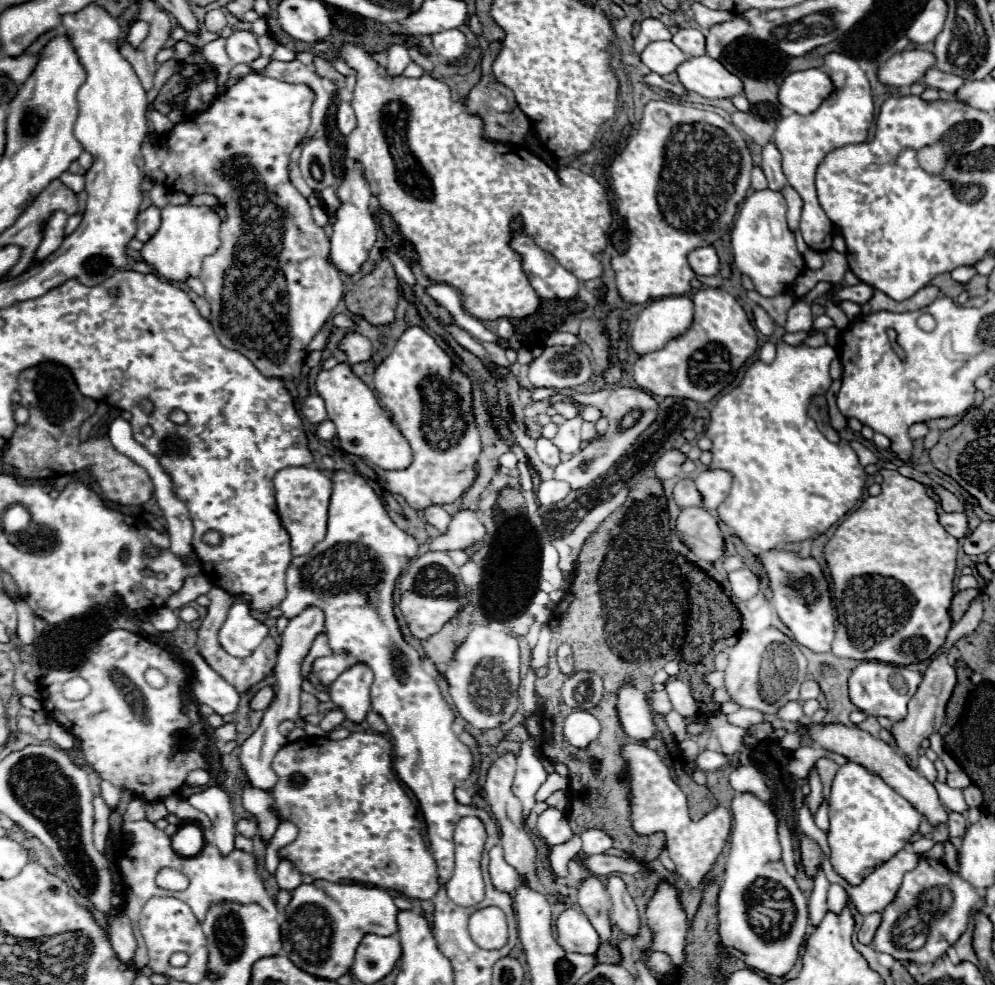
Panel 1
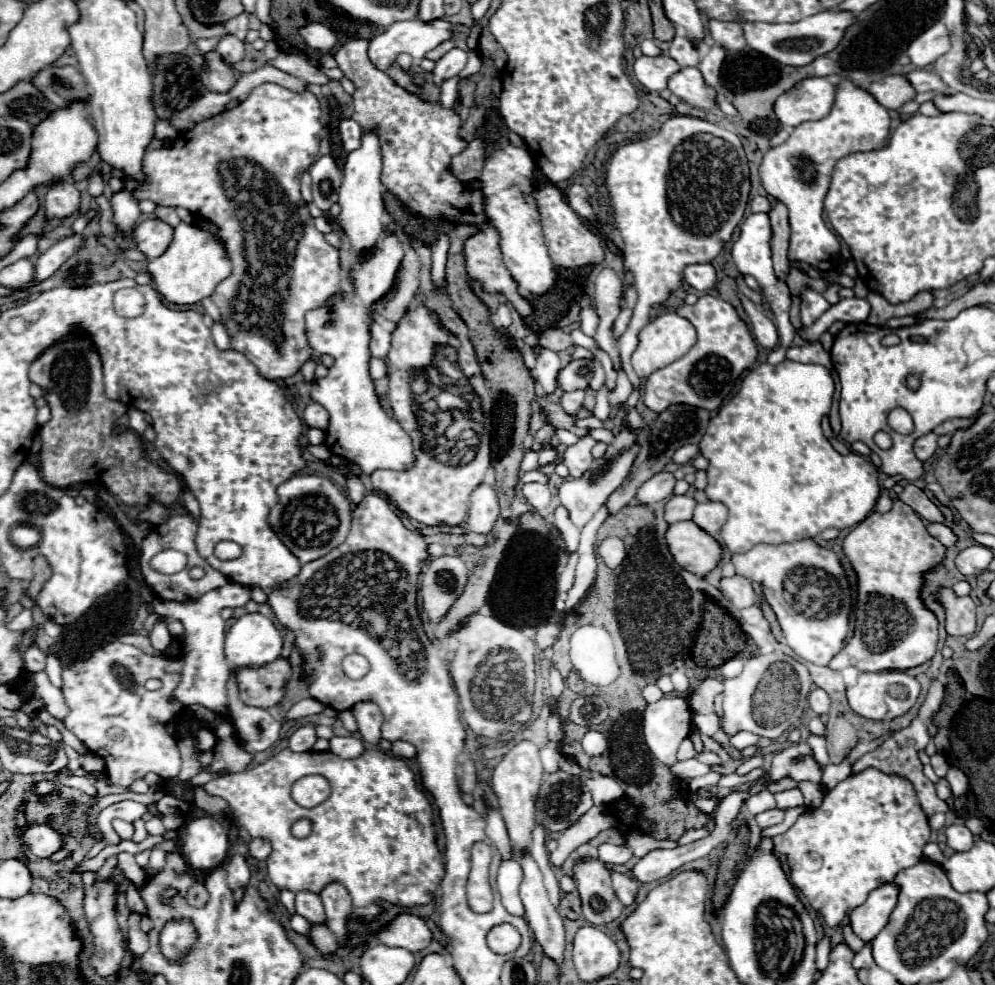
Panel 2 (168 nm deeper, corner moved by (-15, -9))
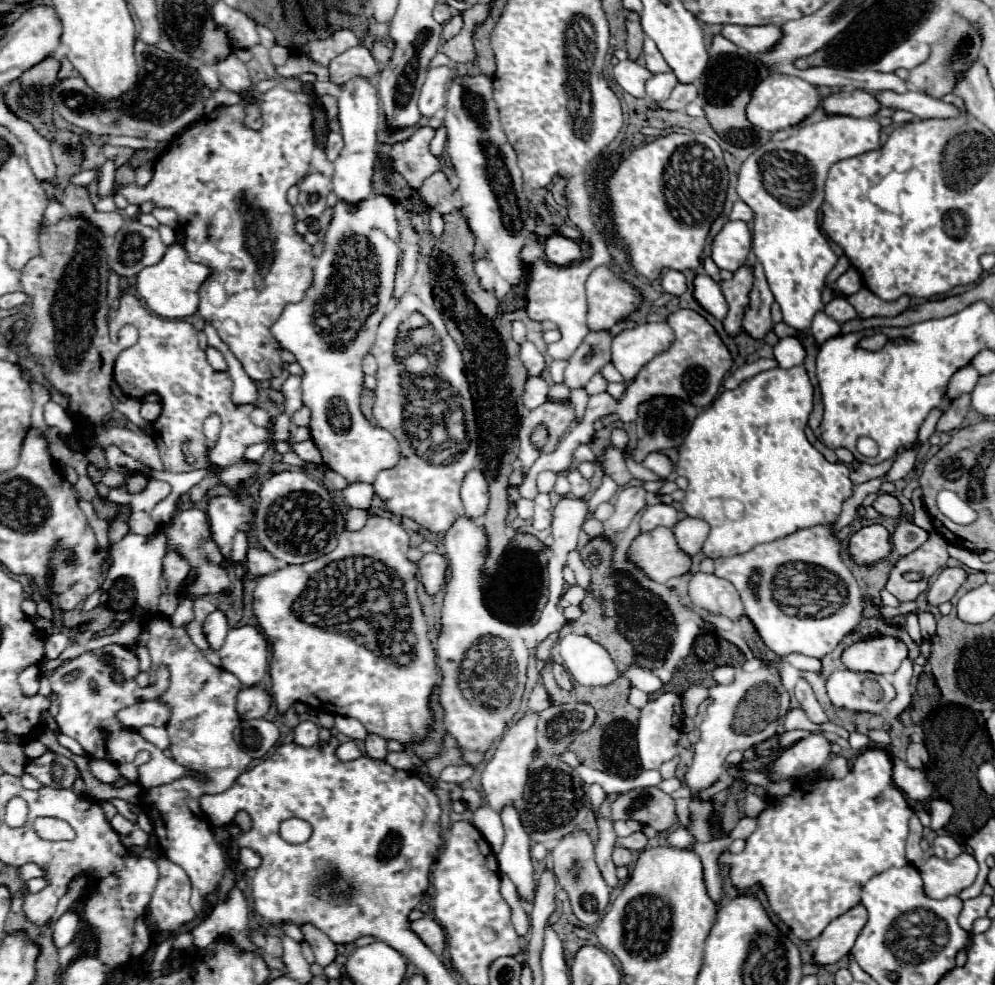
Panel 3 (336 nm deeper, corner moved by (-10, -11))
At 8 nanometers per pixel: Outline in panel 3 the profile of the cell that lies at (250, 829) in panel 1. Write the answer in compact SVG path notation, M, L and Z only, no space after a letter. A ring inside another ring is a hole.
M240 849L238 861L240 861L246 869L256 869L256 867L262 863L260 855L258 855L256 851L252 851L252 849Z

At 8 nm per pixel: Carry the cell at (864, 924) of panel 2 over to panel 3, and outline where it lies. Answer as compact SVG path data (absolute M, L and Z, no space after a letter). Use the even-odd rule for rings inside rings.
M862 903L852 907L838 919L834 919L826 927L826 931L818 937L814 949L814 961L820 965L828 965L848 955L856 943L856 937L866 927L866 923L868 923L868 911Z

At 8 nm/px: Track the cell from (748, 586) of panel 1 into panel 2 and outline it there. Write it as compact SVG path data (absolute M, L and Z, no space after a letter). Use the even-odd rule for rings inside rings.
M739 575L721 577L719 589L737 607L751 607L751 605L757 603L757 597L755 597L755 591L751 587L751 581L745 579L745 577L739 577Z

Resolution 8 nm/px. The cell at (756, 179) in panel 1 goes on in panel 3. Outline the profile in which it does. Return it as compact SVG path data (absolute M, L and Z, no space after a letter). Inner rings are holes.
M736 201L734 203L734 209L730 213L730 219L740 219L740 221L750 223L754 219L754 213L752 213L752 209L744 201Z

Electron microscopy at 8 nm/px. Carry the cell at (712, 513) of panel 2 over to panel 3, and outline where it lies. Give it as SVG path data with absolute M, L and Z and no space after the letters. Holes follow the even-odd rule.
M684 517L674 527L678 545L688 555L696 555L702 549L708 533L710 533L710 525L704 519L696 519L696 517Z

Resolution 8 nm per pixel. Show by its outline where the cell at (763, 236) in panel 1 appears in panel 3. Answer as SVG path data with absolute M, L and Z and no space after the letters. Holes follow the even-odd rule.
M728 221L712 243L712 259L720 269L738 271L752 249L752 231L744 221Z

